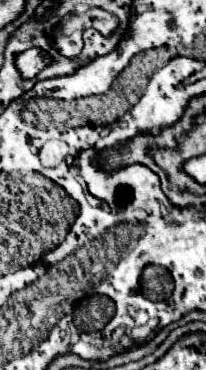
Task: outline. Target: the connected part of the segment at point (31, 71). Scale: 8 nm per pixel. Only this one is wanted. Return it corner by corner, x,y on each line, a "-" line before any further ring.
37,47
27,49
25,53
21,53
21,55
17,57
17,69
21,71
21,75
23,75
25,79
33,79
47,63
51,63
49,55
47,55
45,51
37,49

